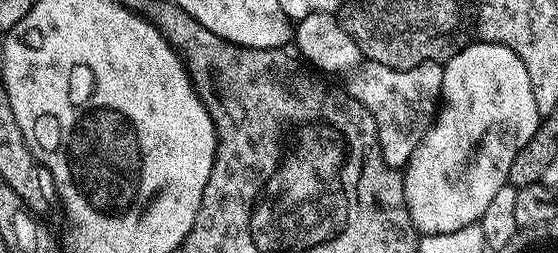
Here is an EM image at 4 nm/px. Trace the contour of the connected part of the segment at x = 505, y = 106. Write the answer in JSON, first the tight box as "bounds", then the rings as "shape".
{"bounds":[403,43,539,236],"shape":[[[476,43],[466,48],[465,45],[458,47],[455,55],[444,61],[445,73],[436,117],[403,169],[409,217],[418,233],[426,236],[447,234],[477,224],[491,198],[495,198],[495,193],[509,183],[515,154],[529,145],[529,139],[539,127],[533,87],[529,85],[529,75],[525,73],[523,62],[507,46]]]}

